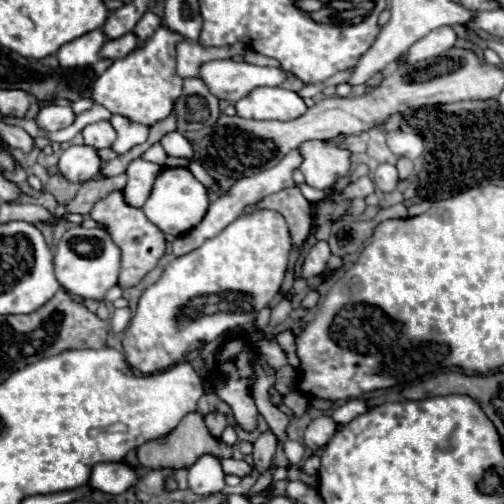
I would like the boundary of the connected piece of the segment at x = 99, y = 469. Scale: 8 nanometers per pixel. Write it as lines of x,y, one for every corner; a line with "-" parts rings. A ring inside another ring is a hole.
106,462
106,464
96,464
96,468
92,468
90,488
100,490
104,494
118,496
126,492
132,484
136,484
136,480
138,480
136,472
124,462
118,462
118,464

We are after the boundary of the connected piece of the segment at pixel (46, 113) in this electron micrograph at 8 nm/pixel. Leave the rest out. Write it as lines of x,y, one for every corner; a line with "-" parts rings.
56,104
44,106
36,118
36,122
48,132
58,132
70,126
74,120
76,120
76,114
70,106
56,106

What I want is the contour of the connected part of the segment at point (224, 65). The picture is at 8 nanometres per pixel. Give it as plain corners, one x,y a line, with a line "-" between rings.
214,60
200,66
198,78
208,84
208,90
218,100
234,104
258,86
278,86
286,78
286,72
234,60

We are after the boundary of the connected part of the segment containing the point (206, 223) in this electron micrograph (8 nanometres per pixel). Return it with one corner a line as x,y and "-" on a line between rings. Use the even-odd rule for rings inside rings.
292,150
292,152
290,152
278,166
274,166
274,168
270,168
270,170
264,170
264,172
258,172
258,174
248,176
248,178
240,178
240,180
236,180
224,194
220,194
220,196
210,204
210,208
208,208
204,220
202,220
196,228
192,228
190,232
178,236
178,238
172,242
172,252
174,252
174,256
188,254
188,252
196,250
198,246
202,246
204,240
214,238
218,232
222,232
228,224
232,224
232,222
242,214
244,206
254,204
254,202
260,202
262,198
266,198
266,196
270,196
270,194
274,194
274,192
280,192
280,190
284,190
284,188
292,188
292,186
294,186
292,170
298,168
300,162
302,162
302,158
300,158
298,150

